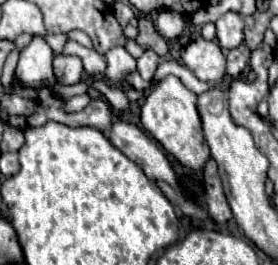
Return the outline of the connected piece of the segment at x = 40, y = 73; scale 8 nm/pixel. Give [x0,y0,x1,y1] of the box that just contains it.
[16,35,54,87]

